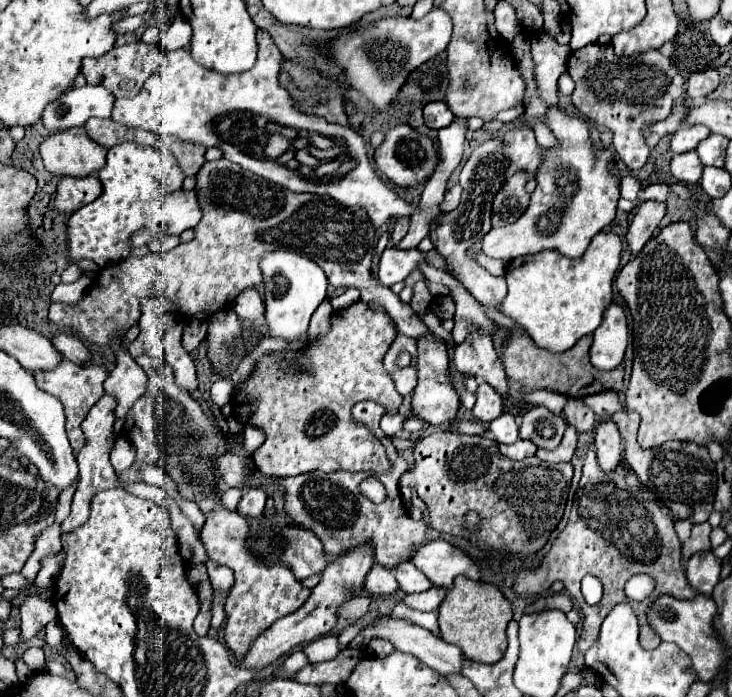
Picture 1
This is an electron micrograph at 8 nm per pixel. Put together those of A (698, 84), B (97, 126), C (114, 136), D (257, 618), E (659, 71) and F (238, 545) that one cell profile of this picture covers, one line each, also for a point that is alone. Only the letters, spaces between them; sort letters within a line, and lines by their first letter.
A
B C
D F
E

